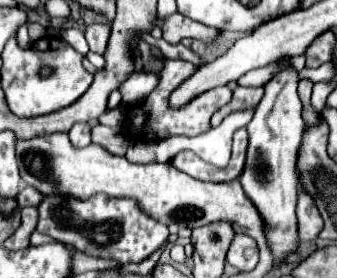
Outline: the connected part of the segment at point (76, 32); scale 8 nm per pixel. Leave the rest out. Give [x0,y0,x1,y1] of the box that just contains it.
[59,27,89,55]

